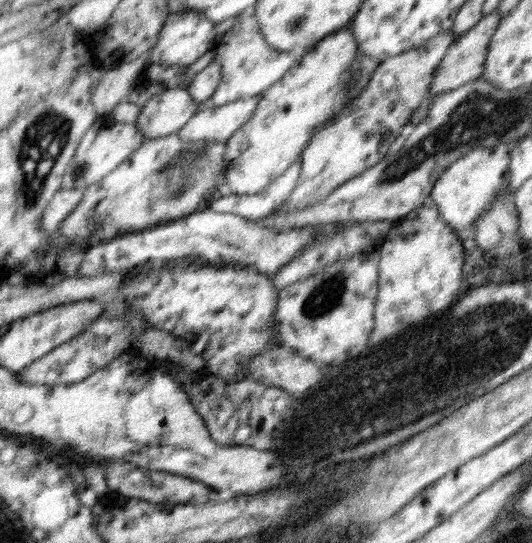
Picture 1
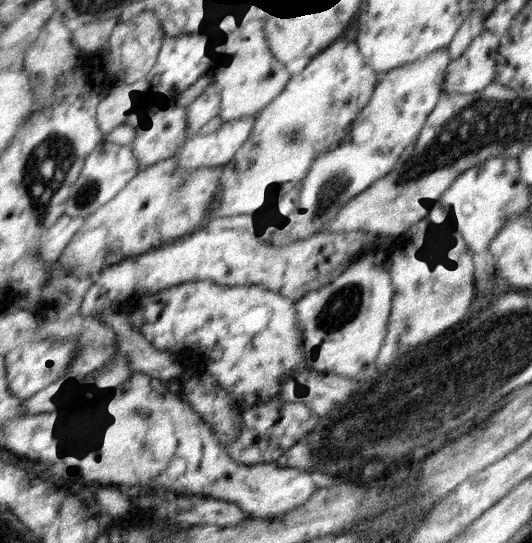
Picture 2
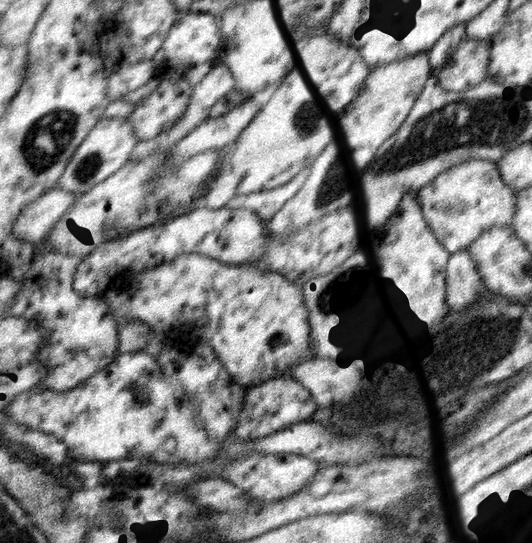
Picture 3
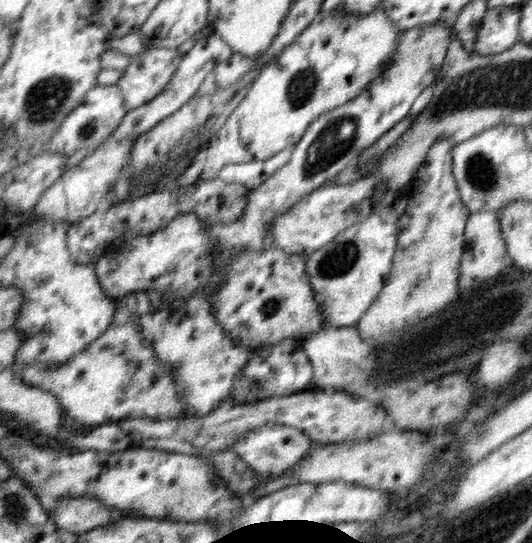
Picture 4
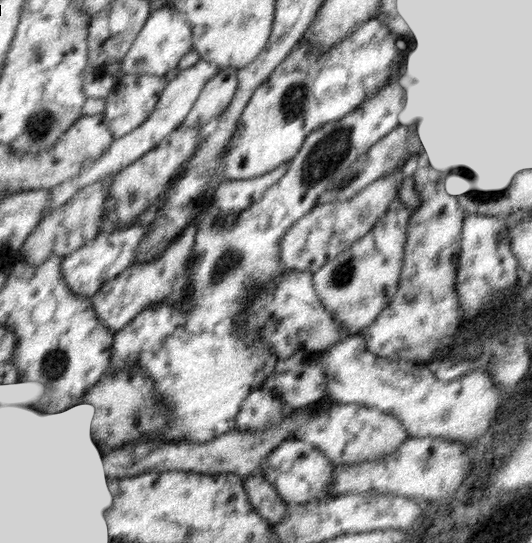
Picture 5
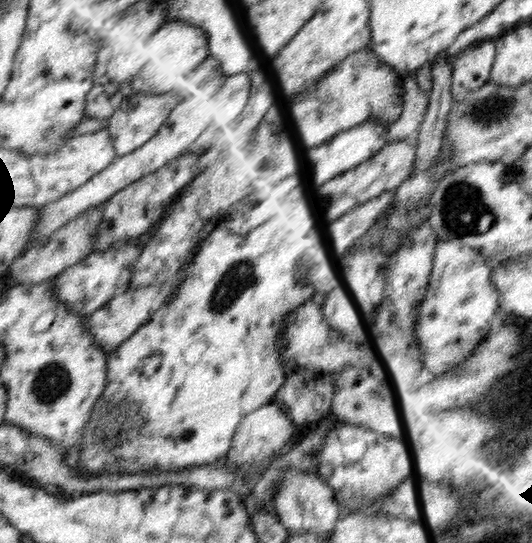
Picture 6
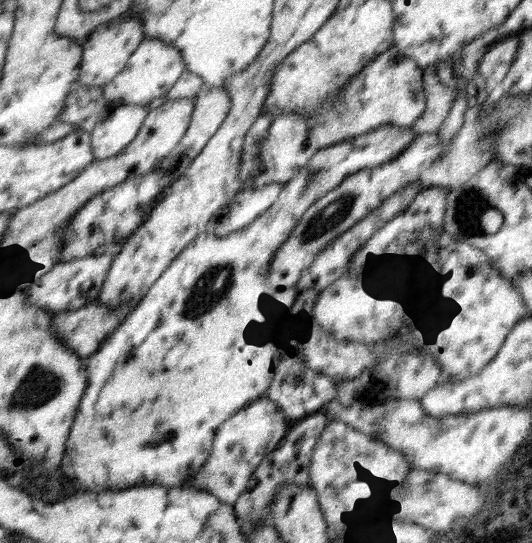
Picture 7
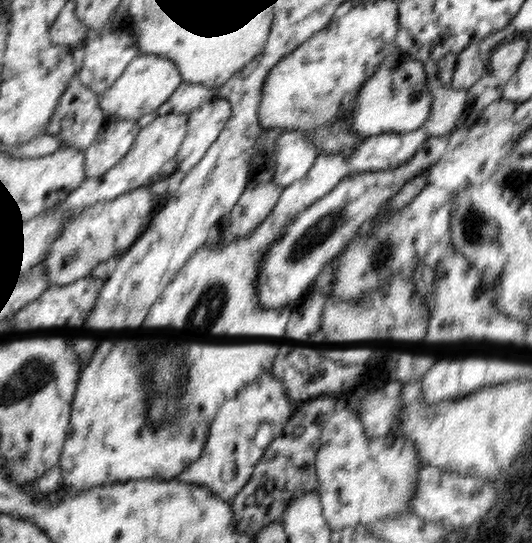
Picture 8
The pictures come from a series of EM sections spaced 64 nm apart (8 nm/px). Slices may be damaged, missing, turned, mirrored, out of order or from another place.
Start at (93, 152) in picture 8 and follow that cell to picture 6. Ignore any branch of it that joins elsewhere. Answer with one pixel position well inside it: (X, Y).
(134, 125)

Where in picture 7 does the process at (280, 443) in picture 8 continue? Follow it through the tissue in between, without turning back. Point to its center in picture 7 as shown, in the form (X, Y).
(289, 464)

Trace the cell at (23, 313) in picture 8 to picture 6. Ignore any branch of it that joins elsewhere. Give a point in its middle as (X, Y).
(86, 286)

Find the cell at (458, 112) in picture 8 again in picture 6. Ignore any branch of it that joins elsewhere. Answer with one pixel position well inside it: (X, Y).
(415, 106)

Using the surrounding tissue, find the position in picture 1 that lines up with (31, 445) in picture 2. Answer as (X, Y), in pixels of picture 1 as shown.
(13, 419)

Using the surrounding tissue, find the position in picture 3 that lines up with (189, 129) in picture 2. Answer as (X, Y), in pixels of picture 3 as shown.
(200, 104)

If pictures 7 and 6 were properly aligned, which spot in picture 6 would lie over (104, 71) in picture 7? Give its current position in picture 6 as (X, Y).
(118, 70)

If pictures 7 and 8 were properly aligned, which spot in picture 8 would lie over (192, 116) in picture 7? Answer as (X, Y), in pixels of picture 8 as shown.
(192, 123)

